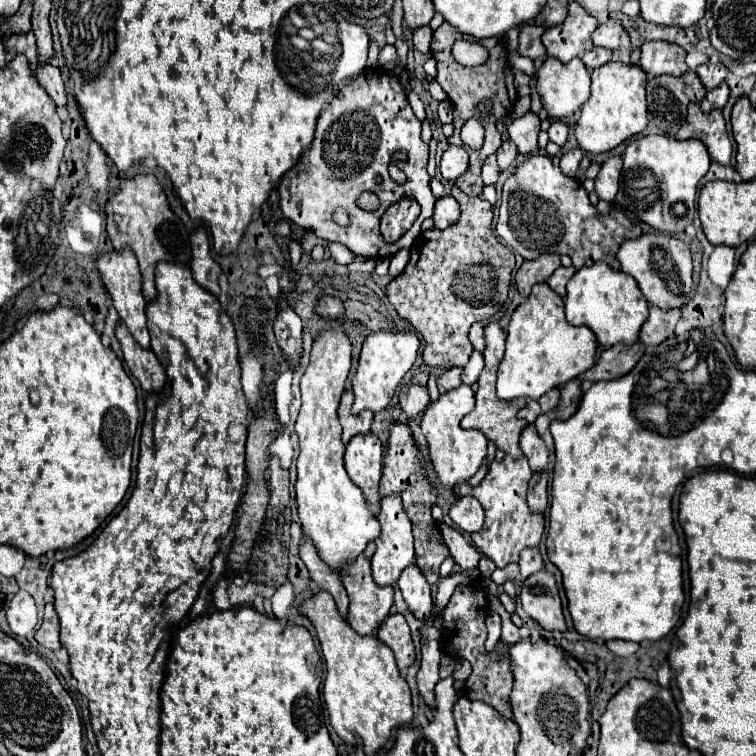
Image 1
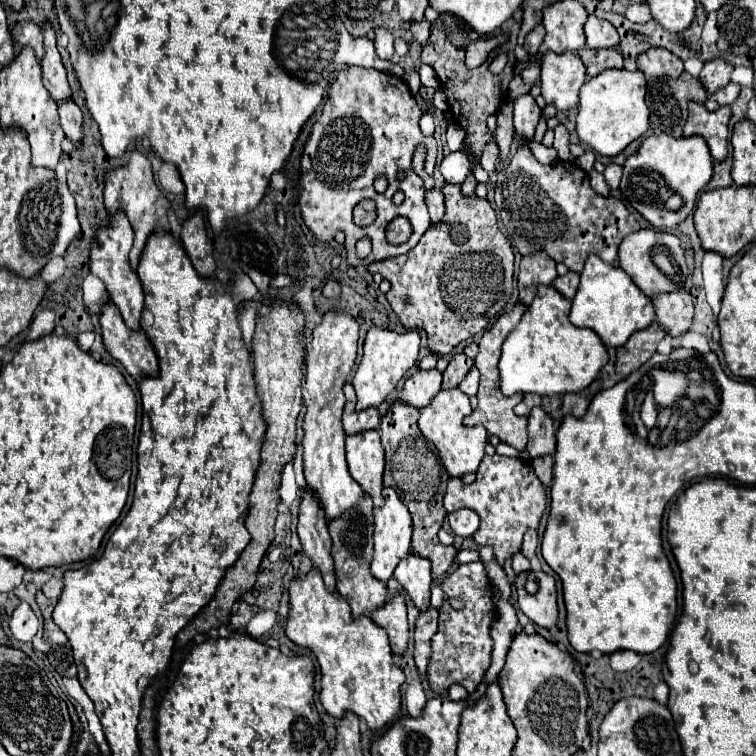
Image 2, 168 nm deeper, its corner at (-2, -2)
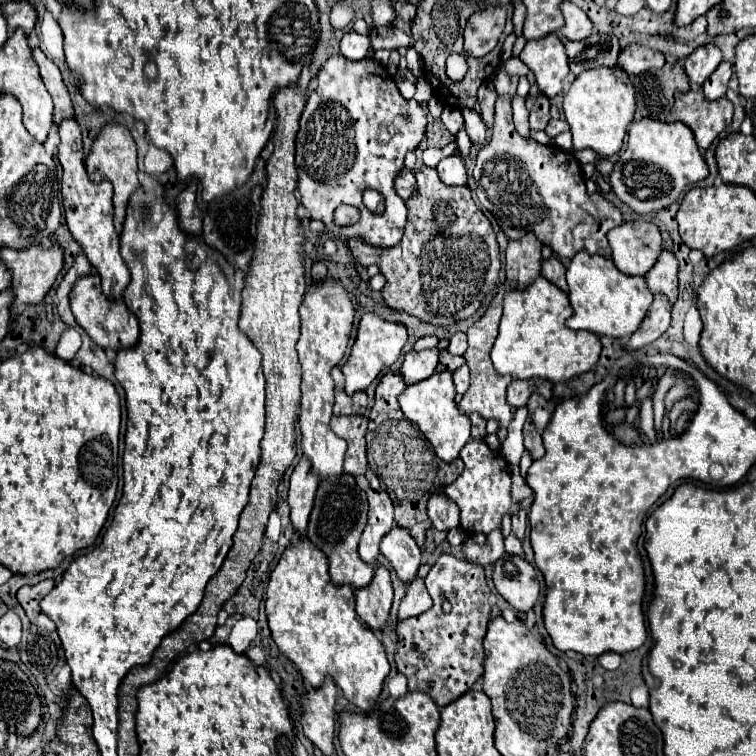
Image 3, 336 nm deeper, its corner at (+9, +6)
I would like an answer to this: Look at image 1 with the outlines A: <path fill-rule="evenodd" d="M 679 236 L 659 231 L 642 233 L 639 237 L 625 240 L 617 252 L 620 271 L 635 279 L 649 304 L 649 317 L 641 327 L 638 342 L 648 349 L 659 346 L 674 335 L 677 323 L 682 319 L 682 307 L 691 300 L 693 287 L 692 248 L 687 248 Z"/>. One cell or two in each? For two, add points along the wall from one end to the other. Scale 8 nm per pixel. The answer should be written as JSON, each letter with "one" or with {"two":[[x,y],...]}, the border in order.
{"A":{"two":[[649,305],[657,305],[664,309],[681,308]]}}

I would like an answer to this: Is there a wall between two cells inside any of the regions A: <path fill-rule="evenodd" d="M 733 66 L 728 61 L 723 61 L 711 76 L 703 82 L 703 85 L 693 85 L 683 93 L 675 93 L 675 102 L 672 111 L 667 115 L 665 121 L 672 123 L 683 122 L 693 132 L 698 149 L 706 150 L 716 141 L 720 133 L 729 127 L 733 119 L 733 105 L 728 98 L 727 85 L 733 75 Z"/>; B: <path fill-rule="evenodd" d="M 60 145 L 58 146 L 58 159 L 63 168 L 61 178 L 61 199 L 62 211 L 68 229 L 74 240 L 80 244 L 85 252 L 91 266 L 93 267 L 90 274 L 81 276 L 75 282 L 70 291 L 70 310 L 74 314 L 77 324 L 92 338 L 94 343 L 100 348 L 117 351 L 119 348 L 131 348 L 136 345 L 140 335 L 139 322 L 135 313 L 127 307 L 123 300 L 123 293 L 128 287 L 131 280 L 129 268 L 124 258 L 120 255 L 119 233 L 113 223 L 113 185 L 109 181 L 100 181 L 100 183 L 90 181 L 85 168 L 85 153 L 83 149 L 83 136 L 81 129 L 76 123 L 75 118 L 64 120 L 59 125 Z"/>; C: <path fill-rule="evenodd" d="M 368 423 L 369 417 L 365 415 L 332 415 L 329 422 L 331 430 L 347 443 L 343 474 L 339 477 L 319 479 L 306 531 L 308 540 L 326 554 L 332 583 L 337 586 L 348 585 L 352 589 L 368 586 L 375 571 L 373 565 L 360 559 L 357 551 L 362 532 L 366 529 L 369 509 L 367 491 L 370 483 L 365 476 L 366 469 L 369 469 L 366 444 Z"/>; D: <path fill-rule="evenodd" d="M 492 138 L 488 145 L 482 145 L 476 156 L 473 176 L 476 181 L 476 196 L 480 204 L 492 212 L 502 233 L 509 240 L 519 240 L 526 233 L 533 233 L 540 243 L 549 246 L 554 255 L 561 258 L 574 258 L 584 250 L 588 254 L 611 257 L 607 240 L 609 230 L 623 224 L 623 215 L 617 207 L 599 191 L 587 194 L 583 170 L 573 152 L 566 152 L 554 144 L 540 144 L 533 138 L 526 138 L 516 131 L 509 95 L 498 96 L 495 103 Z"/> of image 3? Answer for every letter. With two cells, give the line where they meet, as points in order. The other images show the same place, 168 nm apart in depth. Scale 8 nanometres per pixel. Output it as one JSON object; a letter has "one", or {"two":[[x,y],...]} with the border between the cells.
{"A":{"two":[[702,86],[703,95],[707,99],[713,100],[724,97]]},"B":{"two":[[94,266],[98,272],[101,290],[109,297],[122,299]]},"C":{"two":[[343,473],[349,473],[356,483],[366,491]]},"D":"one"}

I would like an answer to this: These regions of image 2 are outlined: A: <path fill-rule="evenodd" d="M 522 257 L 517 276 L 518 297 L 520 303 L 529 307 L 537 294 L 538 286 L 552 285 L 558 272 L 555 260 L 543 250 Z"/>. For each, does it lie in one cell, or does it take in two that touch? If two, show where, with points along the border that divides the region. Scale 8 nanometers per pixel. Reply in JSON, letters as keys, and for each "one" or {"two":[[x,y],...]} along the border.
{"A":"one"}

